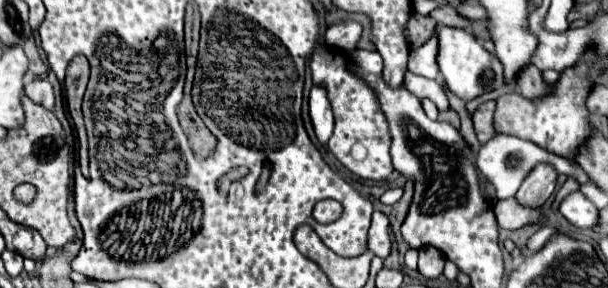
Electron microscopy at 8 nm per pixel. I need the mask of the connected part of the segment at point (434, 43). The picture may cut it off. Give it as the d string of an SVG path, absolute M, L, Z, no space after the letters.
M437 32L431 34L431 38L421 46L411 50L409 54L409 70L419 76L437 76L437 50L439 50L439 38Z

